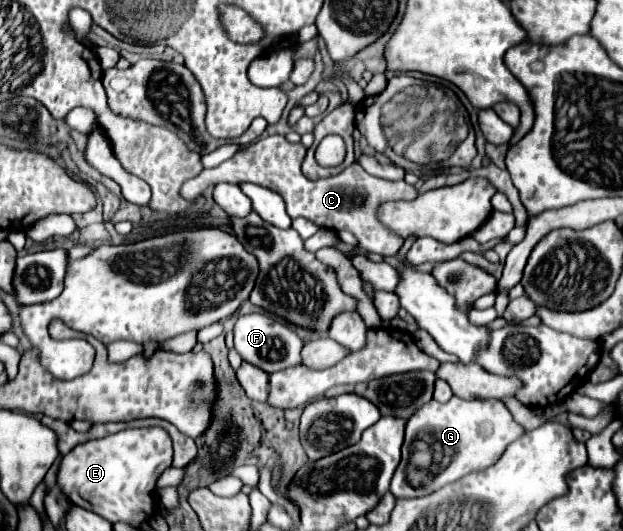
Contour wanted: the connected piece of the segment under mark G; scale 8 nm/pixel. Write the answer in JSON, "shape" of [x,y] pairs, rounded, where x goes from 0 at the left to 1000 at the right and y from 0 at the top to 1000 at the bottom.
{"shape":[[[726,746],[716,761],[690,753],[652,795],[645,870],[632,889],[626,927],[636,938],[671,938],[706,923],[735,900],[790,878],[815,836],[841,817],[803,753],[742,753]]]}

